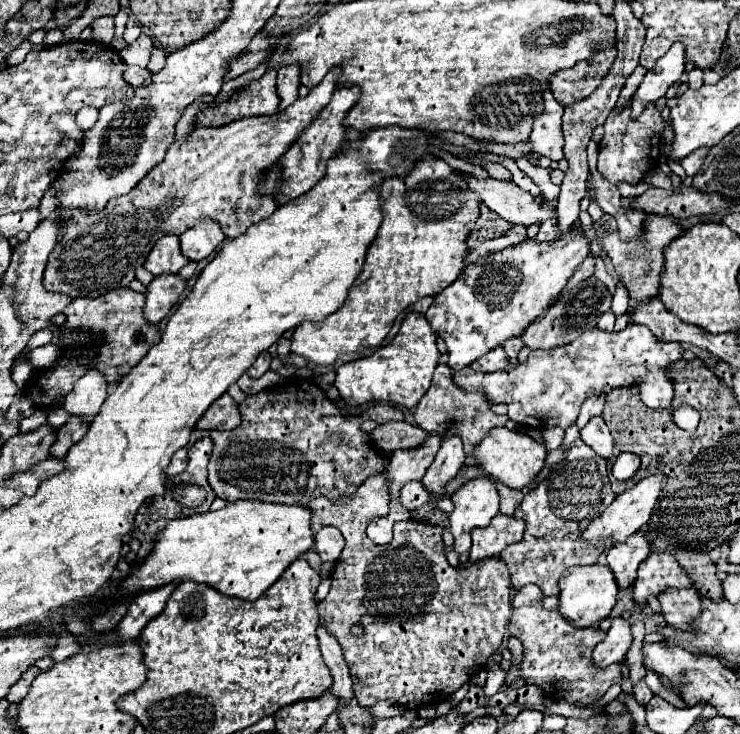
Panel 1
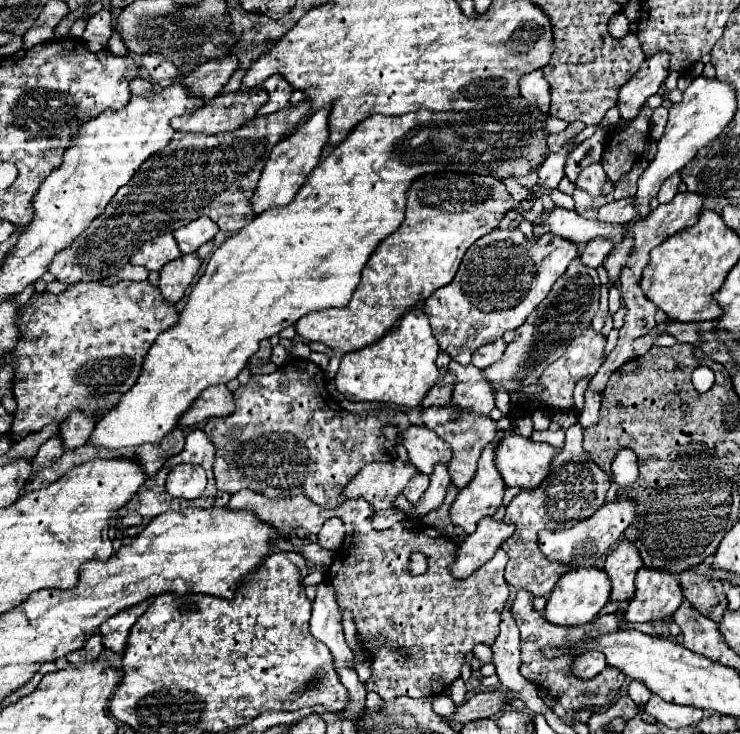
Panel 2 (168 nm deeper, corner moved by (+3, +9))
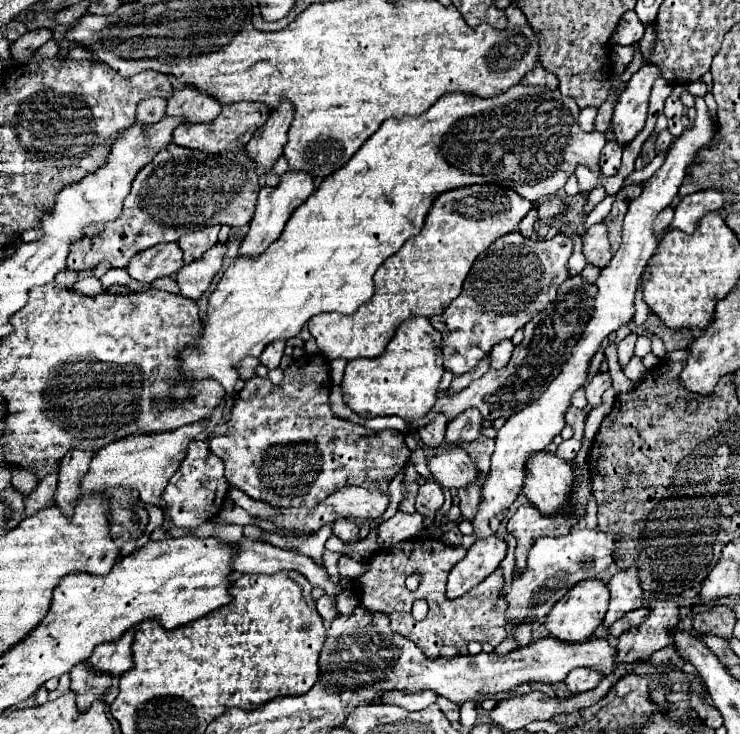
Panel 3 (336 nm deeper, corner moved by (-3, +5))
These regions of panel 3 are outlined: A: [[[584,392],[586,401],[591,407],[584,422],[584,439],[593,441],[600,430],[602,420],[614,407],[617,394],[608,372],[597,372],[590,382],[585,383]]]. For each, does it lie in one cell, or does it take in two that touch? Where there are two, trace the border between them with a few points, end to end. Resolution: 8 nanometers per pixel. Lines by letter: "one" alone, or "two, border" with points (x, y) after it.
A: two, border (611, 385), (601, 395), (601, 402), (591, 408)

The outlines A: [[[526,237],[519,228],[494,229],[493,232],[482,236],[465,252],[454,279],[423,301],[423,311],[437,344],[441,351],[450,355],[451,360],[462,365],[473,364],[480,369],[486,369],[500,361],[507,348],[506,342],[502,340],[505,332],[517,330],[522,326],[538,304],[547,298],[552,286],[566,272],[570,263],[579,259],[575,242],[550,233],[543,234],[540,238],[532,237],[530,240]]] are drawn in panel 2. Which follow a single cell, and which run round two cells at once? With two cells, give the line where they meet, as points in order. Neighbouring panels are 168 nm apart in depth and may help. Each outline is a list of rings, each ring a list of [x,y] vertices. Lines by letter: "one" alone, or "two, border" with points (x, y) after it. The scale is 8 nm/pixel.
A: two, border (501, 339), (490, 341), (478, 347), (471, 354), (471, 363)

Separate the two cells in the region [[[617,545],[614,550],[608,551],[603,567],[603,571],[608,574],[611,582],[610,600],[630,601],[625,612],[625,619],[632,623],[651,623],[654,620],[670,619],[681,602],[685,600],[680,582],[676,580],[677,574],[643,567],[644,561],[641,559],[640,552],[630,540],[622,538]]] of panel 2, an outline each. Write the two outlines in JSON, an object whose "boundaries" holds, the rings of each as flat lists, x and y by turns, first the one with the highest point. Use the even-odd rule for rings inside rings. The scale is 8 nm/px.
{"boundaries":[[[621,539,618,546,608,551,603,571,611,582,610,600,625,601,634,597,635,576,644,561,634,543]],[[639,568,635,576,634,597,629,600,625,619,632,623,670,619,685,600,676,575,657,568]]]}

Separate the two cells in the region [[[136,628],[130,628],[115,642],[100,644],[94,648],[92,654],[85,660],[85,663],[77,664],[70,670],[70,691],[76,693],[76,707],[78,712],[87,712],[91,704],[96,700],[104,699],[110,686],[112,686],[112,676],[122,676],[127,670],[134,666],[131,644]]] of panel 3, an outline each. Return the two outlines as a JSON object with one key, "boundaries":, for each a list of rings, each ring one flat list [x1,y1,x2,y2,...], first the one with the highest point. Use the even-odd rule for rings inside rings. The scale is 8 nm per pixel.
{"boundaries":[[[130,628,115,642,100,644,85,660,87,670,106,675,122,676,134,666,131,644,136,628]],[[85,663,70,670,70,691,76,693,78,712,87,712,96,700,104,699,112,681,110,675,87,670]]]}

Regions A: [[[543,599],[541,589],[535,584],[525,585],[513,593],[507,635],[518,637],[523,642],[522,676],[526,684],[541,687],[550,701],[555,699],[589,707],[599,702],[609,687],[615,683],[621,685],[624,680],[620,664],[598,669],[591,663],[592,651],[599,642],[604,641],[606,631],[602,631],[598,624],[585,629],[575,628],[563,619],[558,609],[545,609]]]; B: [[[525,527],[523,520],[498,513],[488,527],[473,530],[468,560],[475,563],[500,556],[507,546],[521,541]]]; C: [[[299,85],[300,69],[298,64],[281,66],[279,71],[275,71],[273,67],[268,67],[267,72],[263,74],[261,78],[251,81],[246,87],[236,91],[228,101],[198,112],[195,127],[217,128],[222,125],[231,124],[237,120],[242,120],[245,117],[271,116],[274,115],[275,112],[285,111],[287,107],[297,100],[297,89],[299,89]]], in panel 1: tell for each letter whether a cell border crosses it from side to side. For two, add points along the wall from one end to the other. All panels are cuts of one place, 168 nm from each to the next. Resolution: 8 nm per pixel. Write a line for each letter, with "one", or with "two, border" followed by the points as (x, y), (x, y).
A: one
B: one
C: two, border (276, 71), (275, 90), (279, 97), (278, 111)

